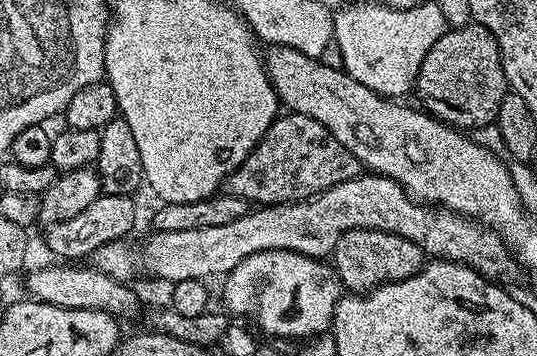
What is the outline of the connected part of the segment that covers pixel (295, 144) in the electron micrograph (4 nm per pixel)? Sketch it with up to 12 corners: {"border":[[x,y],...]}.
{"border":[[282,113],[225,177],[247,203],[302,202],[361,162],[319,120]]}

